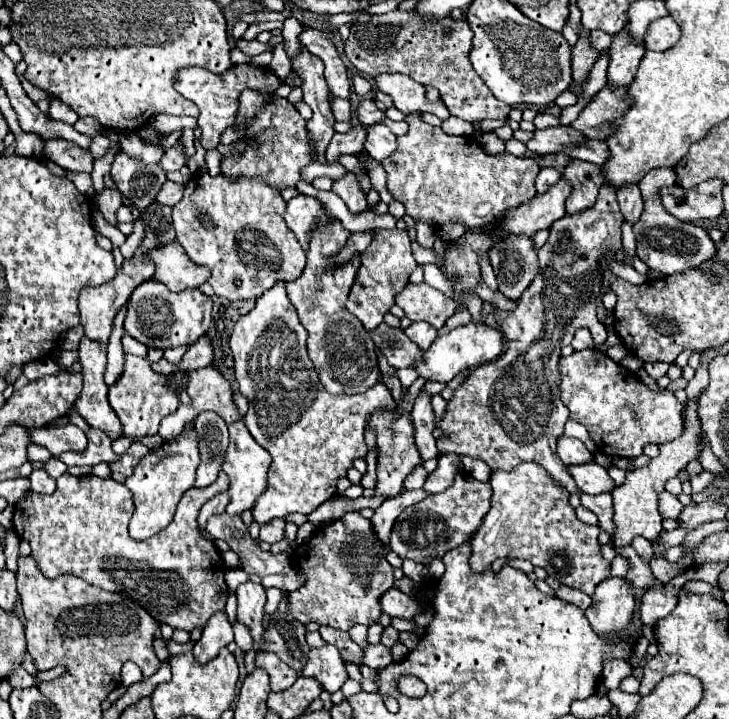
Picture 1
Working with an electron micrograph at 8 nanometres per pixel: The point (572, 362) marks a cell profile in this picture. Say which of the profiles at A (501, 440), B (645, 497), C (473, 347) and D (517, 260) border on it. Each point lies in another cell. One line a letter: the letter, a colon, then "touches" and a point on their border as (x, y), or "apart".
A: touches (560, 389)
B: touches (681, 431)
C: apart
D: apart

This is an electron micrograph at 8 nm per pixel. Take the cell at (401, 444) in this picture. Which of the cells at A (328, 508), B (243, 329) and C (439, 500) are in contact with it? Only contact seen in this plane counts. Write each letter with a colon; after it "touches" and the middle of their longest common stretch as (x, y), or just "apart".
A: touches (384, 494)
B: touches (374, 412)
C: apart

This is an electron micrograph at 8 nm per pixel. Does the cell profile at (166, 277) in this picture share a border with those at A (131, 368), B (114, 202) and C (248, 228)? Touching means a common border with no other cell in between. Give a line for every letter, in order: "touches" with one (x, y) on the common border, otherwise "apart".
A: apart
B: apart
C: touches (194, 261)

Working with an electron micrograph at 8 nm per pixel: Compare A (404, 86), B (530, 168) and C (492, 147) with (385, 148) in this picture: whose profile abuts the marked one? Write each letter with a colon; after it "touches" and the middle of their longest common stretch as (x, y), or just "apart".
A: apart
B: touches (394, 151)
C: apart

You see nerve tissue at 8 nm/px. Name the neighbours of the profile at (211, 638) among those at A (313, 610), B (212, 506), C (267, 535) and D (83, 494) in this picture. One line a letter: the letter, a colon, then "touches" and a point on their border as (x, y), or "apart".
A: apart
B: apart
C: apart
D: touches (212, 615)

